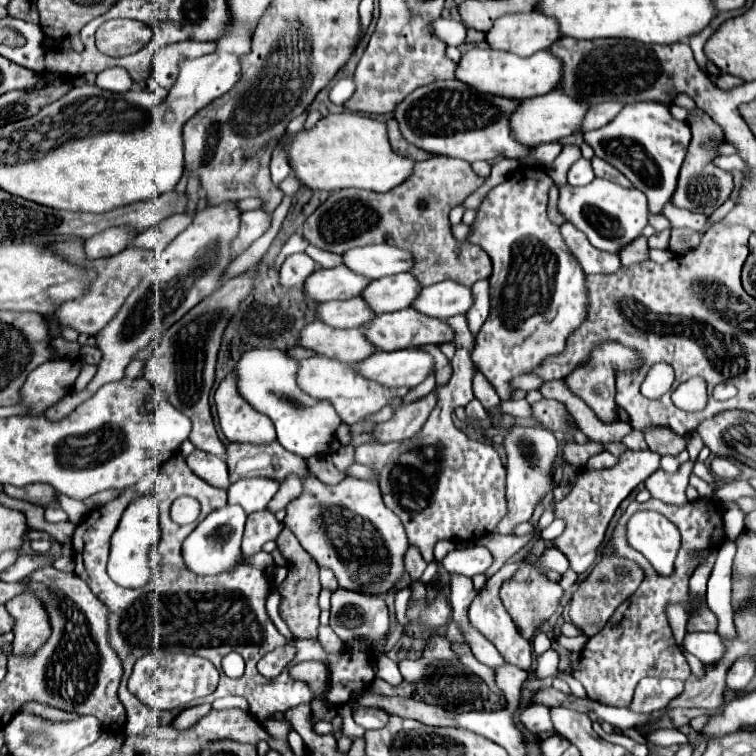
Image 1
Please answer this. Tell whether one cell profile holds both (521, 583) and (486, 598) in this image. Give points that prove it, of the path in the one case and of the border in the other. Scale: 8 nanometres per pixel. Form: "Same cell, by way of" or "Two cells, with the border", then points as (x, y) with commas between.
Two cells, with the border (517, 628), (501, 601), (500, 590), (505, 581), (512, 579), (518, 570), (522, 570), (527, 565)

